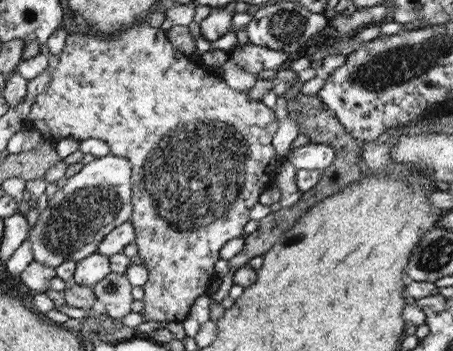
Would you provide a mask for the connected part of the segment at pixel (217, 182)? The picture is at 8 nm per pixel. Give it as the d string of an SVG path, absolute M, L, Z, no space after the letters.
M137 25L127 28L127 31L119 31L106 34L105 37L93 37L93 35L73 35L66 37L63 51L48 58L48 69L51 73L51 81L47 90L35 95L33 105L30 107L30 115L24 122L23 129L35 129L41 132L45 140L51 142L62 139L73 139L79 142L85 139L99 139L109 146L110 153L119 157L128 158L132 163L132 217L130 222L134 225L135 245L138 254L148 269L148 278L143 285L144 289L144 321L175 321L182 322L189 313L191 304L205 294L209 281L215 277L215 265L220 259L221 249L233 238L245 236L243 227L250 220L251 209L259 203L261 193L270 187L276 179L276 173L282 161L279 153L276 153L274 139L279 131L280 124L275 122L275 112L266 107L262 101L253 101L248 98L248 93L233 90L225 83L224 79L211 71L209 67L197 65L181 54L171 45L166 31L151 27L150 25Z

